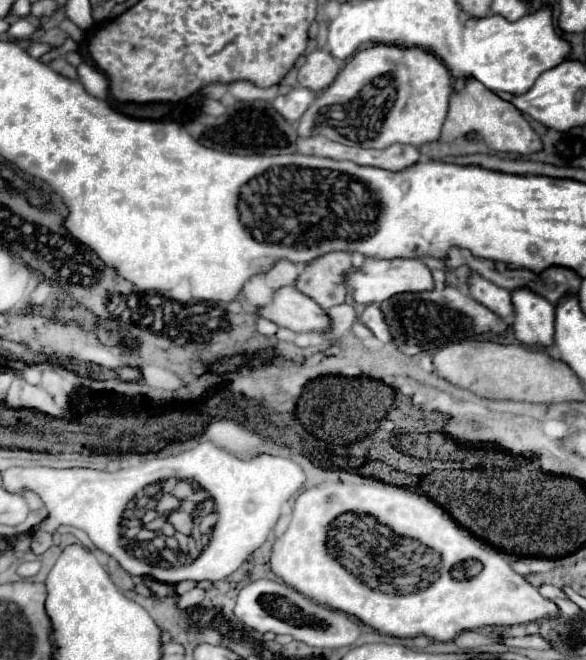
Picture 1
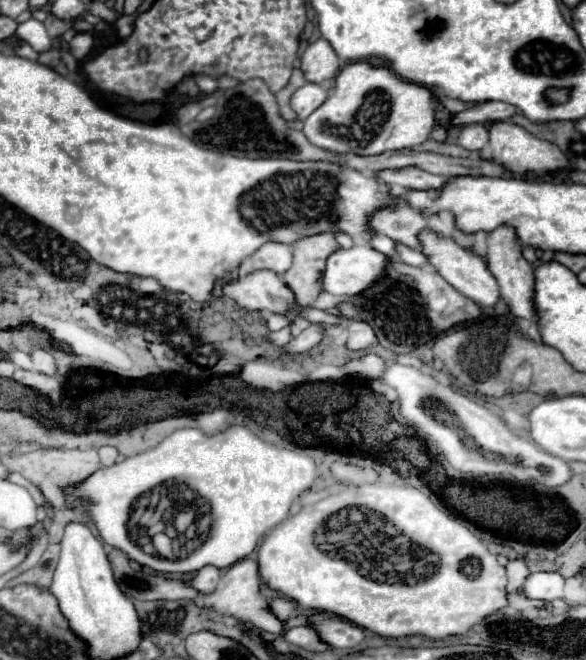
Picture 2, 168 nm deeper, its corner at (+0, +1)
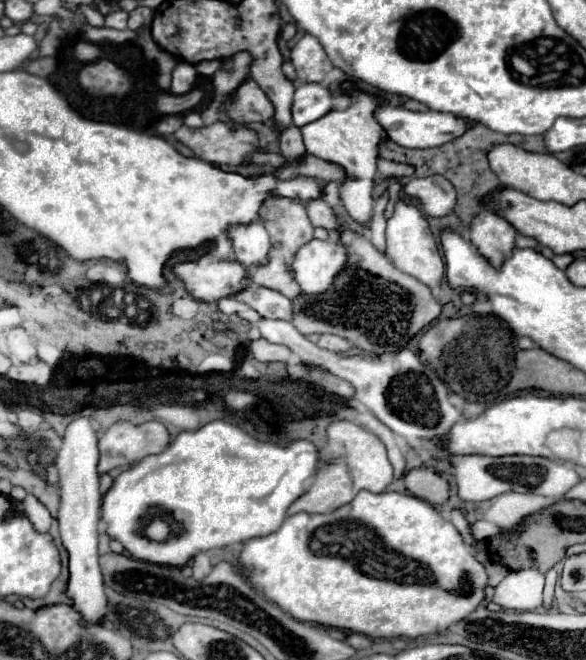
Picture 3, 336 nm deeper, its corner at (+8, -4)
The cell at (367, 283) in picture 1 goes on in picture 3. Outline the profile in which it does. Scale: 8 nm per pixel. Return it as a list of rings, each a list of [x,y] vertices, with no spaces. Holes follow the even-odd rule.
[[[313,239],[297,251],[293,273],[303,293],[317,295],[333,283],[333,275],[345,267],[345,247],[333,241]]]

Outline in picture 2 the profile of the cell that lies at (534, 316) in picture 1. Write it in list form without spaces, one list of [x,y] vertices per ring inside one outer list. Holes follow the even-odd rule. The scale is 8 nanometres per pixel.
[[[499,226],[493,232],[487,234],[487,260],[489,270],[495,276],[501,296],[511,304],[511,312],[527,318],[531,324],[535,324],[535,310],[533,310],[533,268],[521,254],[521,242],[515,234],[515,228],[511,226]]]

